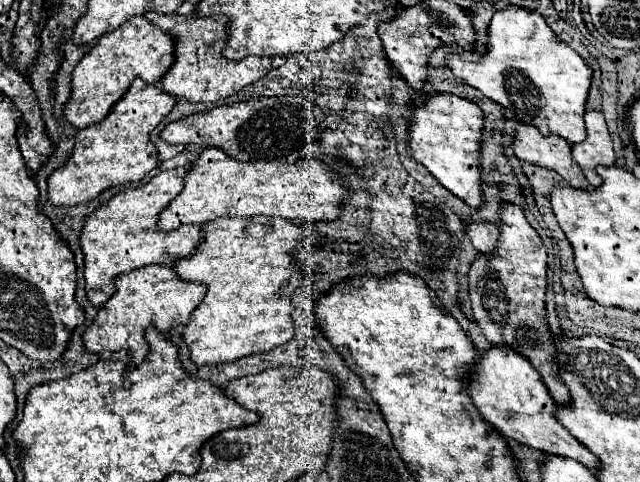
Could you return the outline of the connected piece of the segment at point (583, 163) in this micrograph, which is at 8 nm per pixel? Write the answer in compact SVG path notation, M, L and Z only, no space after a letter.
M587 112L585 124L587 124L587 140L573 146L573 160L583 168L587 182L595 188L595 186L601 186L603 182L597 176L595 168L613 166L615 152L613 152L611 136L609 136L609 130L601 112Z

